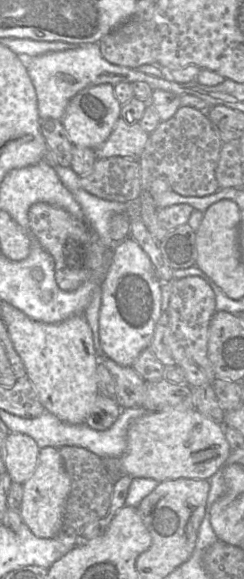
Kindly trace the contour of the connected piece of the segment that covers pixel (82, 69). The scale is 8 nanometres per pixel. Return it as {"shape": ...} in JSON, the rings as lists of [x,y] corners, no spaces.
{"shape":[[[99,43],[84,44],[82,47],[37,56],[19,55],[34,85],[38,113],[42,120],[62,119],[69,101],[82,89],[100,84],[133,82],[133,68],[108,62],[101,54]]]}

